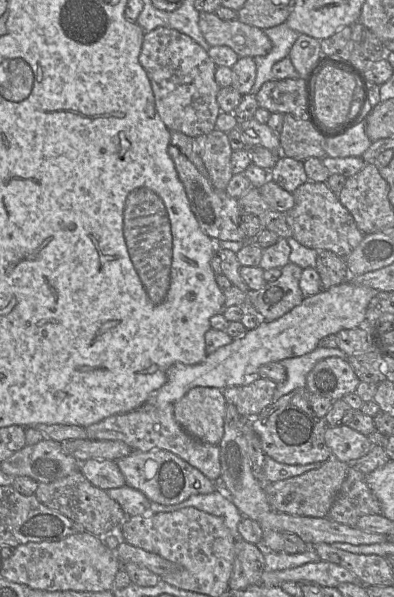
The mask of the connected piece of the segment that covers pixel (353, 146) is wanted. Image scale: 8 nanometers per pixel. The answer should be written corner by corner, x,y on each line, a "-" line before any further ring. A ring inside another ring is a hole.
366,121
347,133
326,140
326,155
333,158
362,157
372,142
366,134

